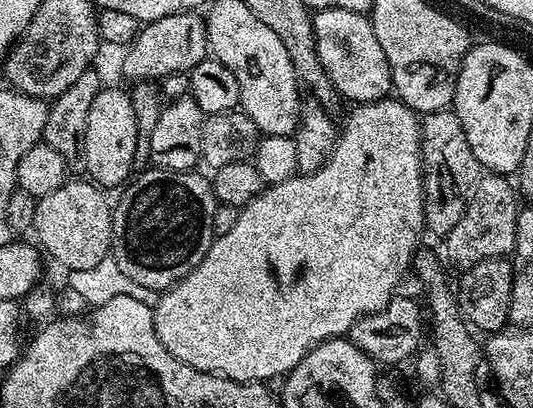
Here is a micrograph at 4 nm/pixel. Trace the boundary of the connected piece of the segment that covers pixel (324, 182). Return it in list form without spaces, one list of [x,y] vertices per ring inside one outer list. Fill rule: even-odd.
[[[396,97],[377,99],[374,103],[362,103],[352,108],[345,127],[340,128],[337,137],[337,148],[325,162],[323,169],[314,175],[298,173],[294,179],[283,183],[266,186],[261,194],[245,207],[240,208],[237,220],[228,233],[216,236],[212,248],[205,254],[203,261],[187,273],[179,282],[164,292],[163,297],[153,307],[153,324],[159,341],[175,357],[200,371],[212,375],[224,375],[226,379],[234,379],[240,383],[256,383],[265,381],[275,373],[288,373],[311,350],[325,339],[348,336],[352,327],[364,315],[383,309],[395,298],[397,286],[401,283],[405,271],[410,270],[413,256],[419,250],[421,235],[425,231],[425,194],[421,180],[421,125],[418,116],[408,105]]]

